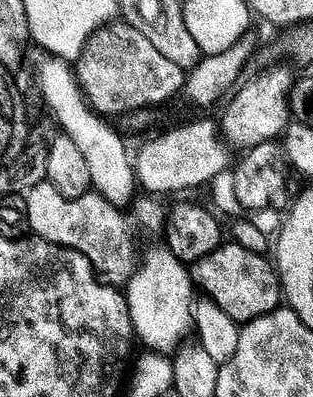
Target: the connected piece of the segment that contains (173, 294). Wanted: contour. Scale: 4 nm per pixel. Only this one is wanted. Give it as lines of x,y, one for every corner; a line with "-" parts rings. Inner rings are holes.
167,248
143,255
138,269
126,287
126,297
136,338
144,341
149,351
168,356
180,350
184,337
193,333
194,283
189,267
179,262

